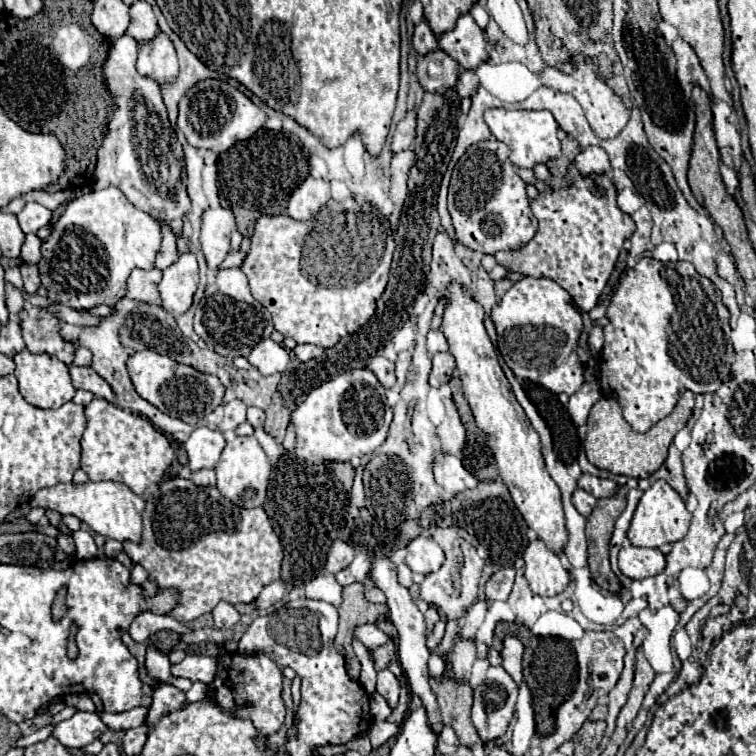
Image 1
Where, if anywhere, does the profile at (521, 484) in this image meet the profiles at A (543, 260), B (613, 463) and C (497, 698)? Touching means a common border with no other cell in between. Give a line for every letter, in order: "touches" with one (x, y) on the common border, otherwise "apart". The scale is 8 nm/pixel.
A: apart
B: apart
C: apart

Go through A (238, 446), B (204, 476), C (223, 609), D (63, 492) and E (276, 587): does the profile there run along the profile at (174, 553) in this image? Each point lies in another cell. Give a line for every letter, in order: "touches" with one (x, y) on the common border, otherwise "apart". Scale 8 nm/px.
A: touches (233, 502)
B: touches (200, 485)
C: touches (225, 601)
D: touches (142, 526)
E: touches (264, 587)

